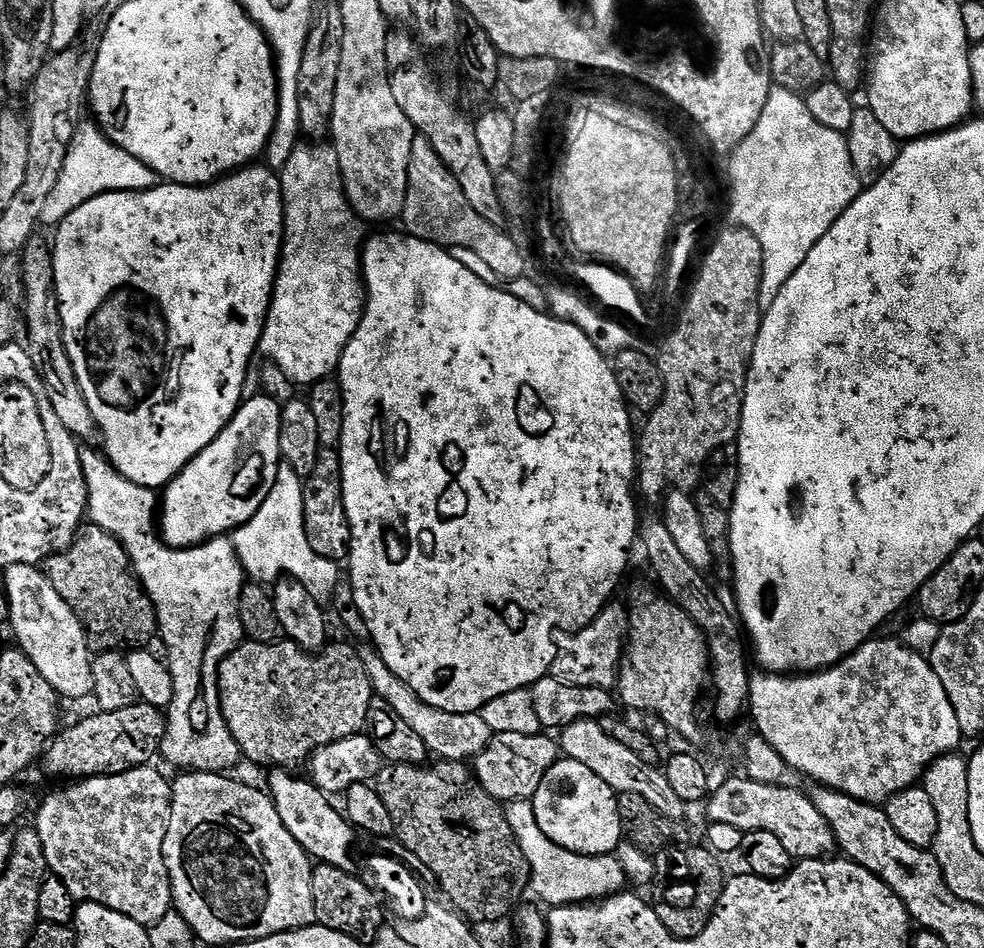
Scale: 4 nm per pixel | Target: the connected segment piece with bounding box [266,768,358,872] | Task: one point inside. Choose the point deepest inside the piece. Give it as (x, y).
(325, 833)

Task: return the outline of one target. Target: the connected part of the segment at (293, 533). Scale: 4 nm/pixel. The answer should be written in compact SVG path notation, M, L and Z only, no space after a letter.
M295 474L280 475L258 514L231 533L230 539L249 581L272 586L285 576L293 576L314 594L316 600L328 602L340 584L340 576L342 580L341 565L314 554L314 546L310 546L306 538L304 480Z

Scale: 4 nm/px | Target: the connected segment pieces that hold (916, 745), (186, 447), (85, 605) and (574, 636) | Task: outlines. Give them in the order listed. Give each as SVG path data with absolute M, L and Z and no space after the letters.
M873 638L866 641L860 648L854 649L840 663L825 668L823 672L809 672L807 674L777 674L775 672L757 671L749 679L748 682L748 708L750 716L756 719L755 731L770 746L774 746L774 750L778 750L778 754L782 759L791 766L794 771L799 772L801 777L808 776L817 785L830 788L834 792L845 792L848 796L853 796L855 800L861 800L867 804L875 804L877 806L887 805L888 799L913 787L928 771L928 767L934 761L942 756L951 756L957 751L956 748L962 741L962 733L958 726L958 714L954 714L954 706L950 706L950 698L946 694L946 686L942 686L942 681L938 679L938 674L934 674L931 659L927 655L916 652L913 648L909 648L907 644L896 640L880 640L881 638Z
M249 166L249 167L247 167L247 168L241 168L241 169L239 169L239 170L237 170L237 171L235 171L235 172L233 172L233 173L231 173L231 174L229 174L229 175L227 175L227 176L225 176L225 177L223 177L223 178L221 178L221 179L219 179L219 180L217 180L217 181L216 181L216 183L214 183L214 184L205 184L205 185L203 185L203 186L189 186L189 185L187 185L187 184L170 184L170 183L167 183L167 182L160 182L160 183L157 183L157 185L156 185L156 187L154 187L154 188L151 188L151 189L150 189L150 190L146 190L146 191L145 191L145 192L107 192L107 193L106 193L106 194L102 194L102 195L101 195L101 196L95 196L95 197L94 197L94 198L90 198L90 199L89 199L89 200L88 200L88 201L86 201L86 203L84 203L84 204L83 204L83 205L82 205L82 206L78 206L78 210L74 210L74 211L73 211L73 212L72 212L72 213L71 213L71 214L69 214L69 215L68 215L68 217L66 217L66 218L65 218L65 219L64 219L64 221L63 221L63 222L62 222L62 223L61 223L61 224L59 224L59 225L58 225L58 227L57 227L57 228L56 228L56 229L55 229L55 232L56 232L56 248L55 248L55 244L54 244L54 251L53 251L53 252L52 252L52 257L53 257L53 258L54 258L54 278L55 278L55 279L56 279L56 289L57 289L57 290L58 290L58 302L59 302L59 303L60 303L60 313L61 313L61 314L62 314L62 330L63 330L63 331L64 331L64 341L65 341L65 342L66 342L66 350L67 350L67 351L68 351L68 353L69 353L69 354L70 354L70 362L74 362L74 374L78 374L78 386L82 386L82 394L86 394L86 402L90 402L90 414L94 414L94 418L95 418L95 419L96 419L96 421L97 421L97 422L98 422L98 426L99 426L99 427L100 427L100 435L101 435L101 437L102 437L102 445L103 445L103 444L104 444L104 448L103 448L103 447L102 447L102 452L103 452L103 455L105 455L105 456L107 456L107 458L108 458L108 460L109 460L109 461L110 461L110 462L111 462L111 464L113 464L113 466L114 466L114 467L116 467L116 468L117 468L117 469L118 469L118 470L119 470L119 471L120 471L120 473L122 473L122 475L124 475L124 476L125 476L125 477L126 477L126 478L130 478L130 482L138 482L138 486L142 486L142 487L143 487L143 488L150 488L150 489L153 489L153 490L163 490L163 489L165 489L165 488L167 488L167 486L168 486L168 484L169 484L169 482L170 482L170 481L171 481L171 480L172 480L172 479L174 479L174 478L175 478L175 476L177 476L177 475L178 475L178 473L179 473L179 472L180 472L180 471L181 471L181 470L182 470L182 469L184 469L184 467L186 467L186 465L188 465L188 464L189 464L189 462L191 462L191 461L192 461L192 459L193 459L193 458L195 458L195 456L197 456L197 455L198 455L198 454L202 454L202 450L206 450L206 446L210 446L210 445L211 445L211 444L212 444L212 443L214 443L214 442L215 442L215 441L216 441L216 439L217 439L217 438L218 438L218 434L222 434L222 430L223 430L223 429L224 429L224 428L225 428L225 426L227 426L227 425L228 425L228 424L229 424L229 422L231 422L231 420L232 420L232 416L233 416L233 415L234 415L234 414L235 414L235 413L236 413L236 411L237 411L237 410L238 410L238 409L239 409L239 408L240 408L240 405L241 405L241 403L242 403L242 401L243 401L243 400L244 400L244 399L245 399L245 396L246 396L246 391L245 391L245 392L244 392L244 383L246 383L246 382L247 382L247 380L248 380L248 367L250 367L250 366L251 366L251 364L252 364L252 355L253 355L253 356L254 356L254 357L255 357L255 356L256 356L256 355L257 355L257 352L258 352L258 349L259 349L259 346L260 346L260 336L261 336L261 335L262 335L262 334L263 334L263 333L264 333L264 323L265 323L265 322L266 322L266 321L267 321L267 320L268 320L268 307L270 307L270 305L272 305L272 291L273 291L273 290L275 290L275 288L276 288L276 273L277 273L277 272L279 272L279 270L280 270L280 257L281 257L281 255L282 255L282 253L283 253L283 251L284 251L284 195L283 195L283 194L282 194L282 186L281 186L281 185L280 185L280 177L279 177L279 175L277 175L277 173L276 173L276 172L275 172L275 171L273 171L273 169L271 169L271 168L269 168L269 167L267 167L267 166L261 166L261 168L256 168L256 167L260 167L260 166Z
M91 522L81 524L71 546L48 557L42 571L82 622L93 649L100 652L136 650L157 639L156 608L148 591L136 577L122 542L118 542L114 534L102 530L102 526Z
M617 602L609 603L602 609L598 618L590 622L580 632L571 633L568 640L559 645L556 660L552 663L550 675L558 678L558 682L566 682L566 686L586 686L587 688L617 687L620 678L620 662L624 659L624 651L630 639L628 627L629 609Z

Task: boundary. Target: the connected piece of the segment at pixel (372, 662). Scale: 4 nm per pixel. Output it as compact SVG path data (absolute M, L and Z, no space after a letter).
M361 647L359 653L366 666L366 674L372 683L373 693L384 699L399 717L422 738L433 757L436 756L440 760L472 762L478 754L482 754L482 750L486 750L494 733L490 730L490 726L486 726L486 722L482 722L479 712L450 714L446 710L438 710L422 702L422 698L418 698L418 694L414 694L414 690L410 690L410 686L406 686L406 682L402 682L402 678L398 678L398 674L394 674L394 670L386 666L386 662L382 662L375 647L367 647Z

